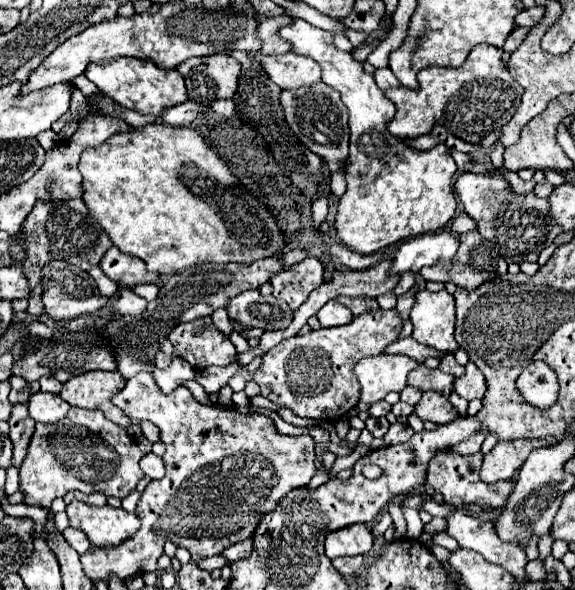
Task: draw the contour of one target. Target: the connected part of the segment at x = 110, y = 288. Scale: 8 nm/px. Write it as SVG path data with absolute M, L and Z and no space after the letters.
M94 266L94 268L90 270L90 274L94 276L94 280L96 280L96 284L98 284L100 294L104 294L104 296L114 296L114 294L118 292L118 284L116 284L116 282L112 282L112 280L102 272L102 268L100 268L100 266Z

